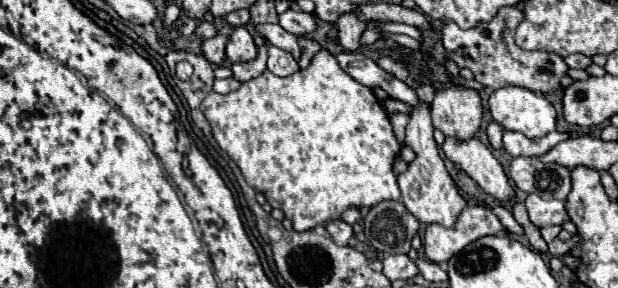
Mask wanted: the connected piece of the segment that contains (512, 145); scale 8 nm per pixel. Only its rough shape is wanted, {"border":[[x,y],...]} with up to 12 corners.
{"border":[[515,131],[503,133],[503,149],[511,157],[539,157],[569,133],[553,131],[529,139]]}

